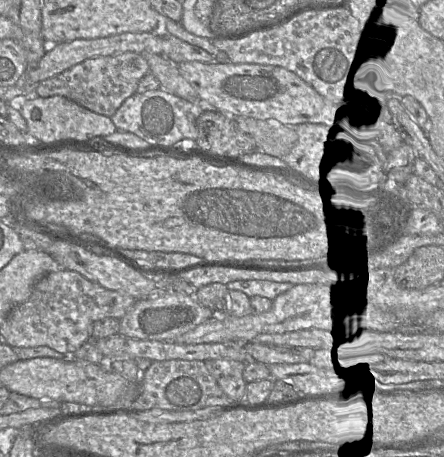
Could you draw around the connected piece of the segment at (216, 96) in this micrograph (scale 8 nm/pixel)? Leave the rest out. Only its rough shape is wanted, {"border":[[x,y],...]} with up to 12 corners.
{"border":[[187,61],[178,69],[226,115],[289,127],[367,128],[285,68]]}

